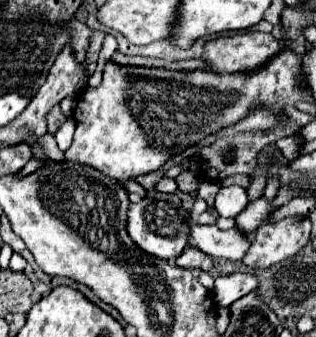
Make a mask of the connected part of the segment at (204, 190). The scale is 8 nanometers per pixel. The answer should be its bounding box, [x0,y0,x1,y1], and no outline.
[197,180,220,217]

